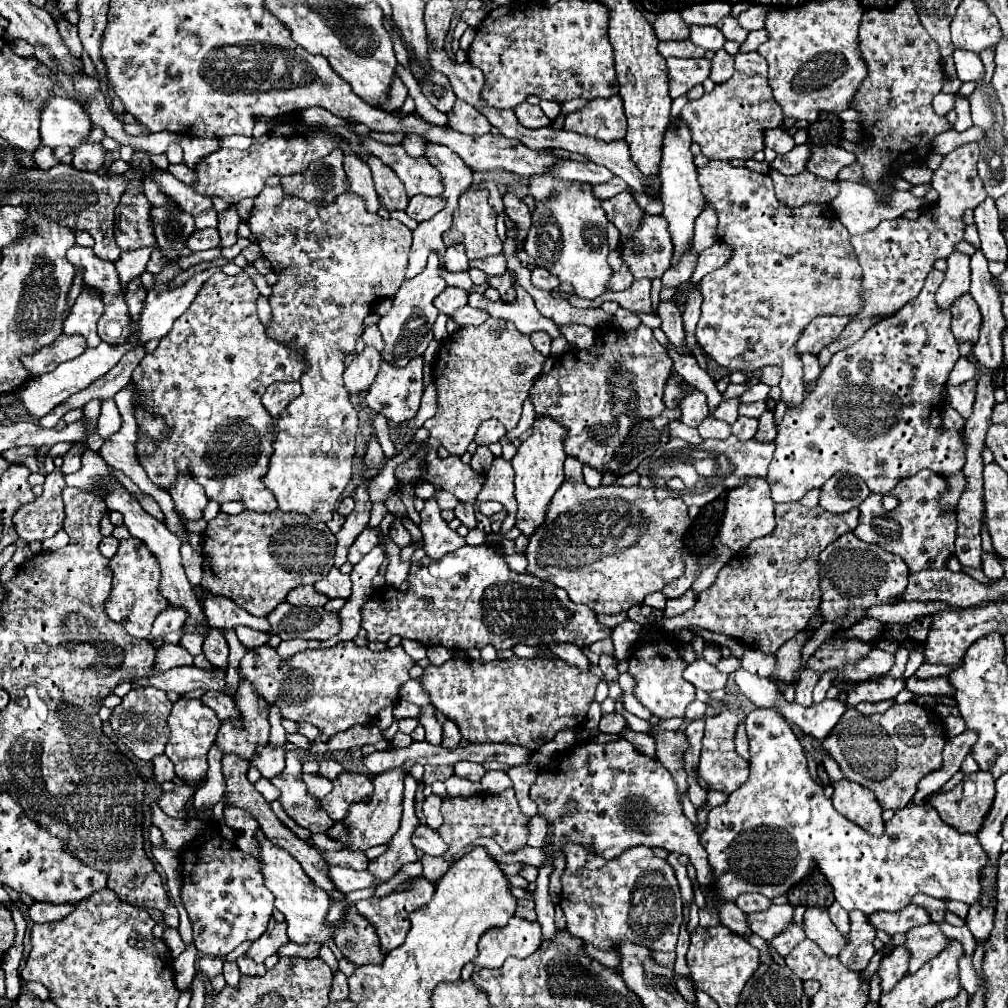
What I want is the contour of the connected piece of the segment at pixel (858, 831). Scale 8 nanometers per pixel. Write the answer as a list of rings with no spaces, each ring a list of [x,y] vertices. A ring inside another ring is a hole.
[[[756,709],[756,711],[748,713],[748,717],[746,717],[746,733],[748,733],[748,743],[750,743],[750,765],[752,765],[752,773],[750,773],[748,781],[746,781],[740,789],[736,789],[732,795],[728,795],[728,801],[726,801],[726,803],[722,803],[722,805],[710,809],[710,813],[708,813],[708,825],[706,825],[704,833],[700,835],[700,841],[702,841],[702,845],[704,845],[706,853],[708,853],[708,863],[710,863],[710,867],[712,867],[712,877],[714,877],[714,883],[710,885],[710,889],[708,889],[708,893],[706,893],[706,907],[698,909],[698,915],[700,915],[700,923],[698,923],[698,925],[700,925],[700,927],[706,929],[706,927],[716,927],[716,925],[720,925],[720,919],[718,919],[720,905],[722,905],[722,903],[732,903],[732,901],[736,901],[736,897],[738,897],[740,893],[748,893],[748,891],[750,891],[750,893],[762,893],[762,895],[766,895],[768,899],[774,899],[774,897],[778,897],[778,895],[786,895],[792,887],[796,887],[796,885],[798,885],[802,879],[806,879],[812,871],[820,871],[820,873],[828,879],[828,883],[830,883],[832,889],[834,889],[836,901],[838,901],[846,911],[858,909],[858,911],[862,911],[862,913],[866,913],[866,915],[876,913],[876,911],[898,911],[898,909],[904,909],[906,905],[910,905],[910,899],[912,899],[916,893],[924,893],[924,895],[930,895],[930,897],[936,897],[936,899],[944,899],[944,901],[956,899],[956,901],[962,901],[962,903],[966,903],[966,905],[974,905],[974,903],[978,901],[978,897],[980,897],[980,883],[978,883],[978,877],[980,877],[982,865],[986,865],[986,853],[984,853],[984,849],[980,847],[976,835],[972,835],[972,833],[960,833],[958,829],[954,829],[952,825],[948,825],[946,821],[942,821],[942,817],[936,813],[936,809],[932,809],[932,805],[928,805],[928,803],[926,803],[926,805],[912,805],[912,803],[910,803],[908,807],[896,811],[890,821],[886,821],[886,831],[884,831],[884,835],[876,839],[876,837],[868,835],[862,827],[858,827],[854,821],[846,819],[844,815],[840,815],[840,813],[834,809],[832,801],[824,795],[822,785],[818,785],[818,783],[812,779],[812,775],[810,775],[810,771],[808,771],[808,761],[806,761],[804,749],[802,749],[798,737],[792,733],[790,725],[786,723],[786,719],[784,719],[776,709]]]

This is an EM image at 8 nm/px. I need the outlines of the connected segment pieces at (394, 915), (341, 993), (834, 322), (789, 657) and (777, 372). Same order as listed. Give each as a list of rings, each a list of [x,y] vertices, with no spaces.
[[[410,877],[404,883],[410,885],[408,891],[392,891],[392,893],[388,893],[384,897],[372,897],[372,899],[356,903],[358,913],[362,917],[366,917],[368,921],[372,921],[372,925],[376,927],[376,933],[380,937],[380,945],[382,945],[384,951],[392,951],[392,949],[400,947],[406,941],[406,935],[410,931],[410,919],[408,919],[408,915],[412,911],[428,905],[430,899],[434,897],[434,885],[428,879],[424,879],[424,877]]]
[[[336,971],[334,973],[334,983],[332,983],[332,993],[330,993],[332,1001],[338,1001],[338,999],[346,999],[348,997],[348,979],[342,971]]]
[[[834,315],[812,319],[810,325],[802,331],[800,339],[796,341],[796,351],[800,355],[802,353],[818,355],[822,351],[822,347],[826,347],[828,343],[832,343],[840,337],[846,323],[848,323],[848,317],[834,317]]]
[[[802,631],[794,639],[786,641],[776,653],[778,655],[778,665],[776,665],[774,675],[780,675],[780,681],[784,681],[786,685],[794,683],[794,675],[800,667],[800,649],[802,649],[802,643],[806,639],[810,639],[810,633]]]
[[[764,367],[762,375],[760,375],[760,381],[772,387],[772,385],[780,383],[780,377],[782,377],[782,369],[780,367]]]

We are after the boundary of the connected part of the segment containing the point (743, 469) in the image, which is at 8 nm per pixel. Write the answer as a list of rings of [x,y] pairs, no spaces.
[[[734,435],[726,441],[704,441],[702,445],[708,445],[708,451],[722,453],[732,463],[734,473],[734,485],[742,485],[744,481],[752,477],[766,479],[768,465],[772,461],[774,443],[760,443],[760,441],[740,441]]]

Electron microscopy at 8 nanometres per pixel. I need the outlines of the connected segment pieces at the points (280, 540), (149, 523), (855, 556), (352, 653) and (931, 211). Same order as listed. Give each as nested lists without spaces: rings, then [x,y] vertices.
[[[276,509],[272,513],[242,511],[240,515],[228,515],[220,511],[216,519],[208,521],[204,531],[204,579],[200,585],[214,595],[230,597],[250,615],[266,617],[272,609],[276,609],[278,603],[286,599],[288,591],[300,585],[314,585],[316,581],[326,577],[334,567],[334,549],[336,537],[326,527],[326,523],[308,521],[308,517],[300,517],[300,513],[284,513]]]
[[[116,489],[116,493],[108,493],[108,497],[104,497],[106,505],[110,511],[120,511],[124,515],[124,525],[128,527],[130,535],[134,537],[140,537],[148,549],[158,557],[160,561],[160,569],[162,569],[162,583],[160,583],[160,589],[162,589],[162,595],[170,601],[172,607],[180,607],[188,613],[188,619],[184,625],[194,625],[194,633],[184,633],[180,637],[180,645],[190,653],[190,655],[200,655],[202,653],[202,641],[204,641],[204,633],[208,631],[206,627],[206,617],[204,617],[204,611],[202,611],[202,603],[200,599],[194,595],[194,589],[192,589],[192,583],[188,581],[184,569],[182,569],[182,559],[180,559],[180,547],[182,547],[182,541],[164,525],[160,523],[156,517],[152,517],[150,513],[146,513],[140,503],[126,491],[126,489]]]
[[[844,533],[836,541],[832,541],[826,549],[818,553],[820,565],[820,613],[824,621],[834,621],[836,617],[844,617],[844,629],[852,627],[854,621],[864,617],[864,611],[870,605],[892,603],[896,595],[904,591],[908,585],[908,567],[904,561],[878,545],[866,543],[858,539],[854,533]]]
[[[340,641],[330,649],[308,649],[296,653],[288,659],[282,659],[274,647],[260,645],[250,651],[240,661],[238,675],[248,681],[254,693],[268,703],[268,707],[278,707],[284,719],[292,719],[296,723],[312,723],[322,731],[322,737],[315,739],[307,751],[324,755],[329,751],[327,742],[334,733],[346,731],[352,725],[370,725],[376,721],[378,713],[384,707],[392,707],[400,701],[400,687],[410,679],[410,669],[414,659],[404,651],[402,645],[384,651],[370,651],[368,647],[358,647],[354,641]]]
[[[966,143],[952,153],[944,155],[942,165],[934,171],[932,187],[938,191],[938,201],[926,205],[920,211],[918,219],[898,217],[892,221],[882,221],[872,233],[856,235],[850,239],[858,263],[862,267],[862,307],[858,313],[850,315],[850,321],[864,321],[874,317],[890,317],[902,309],[910,299],[914,299],[922,285],[924,277],[932,271],[938,257],[946,259],[958,241],[962,241],[964,221],[962,215],[968,207],[978,207],[984,199],[984,187],[976,173],[980,147],[978,143]]]

